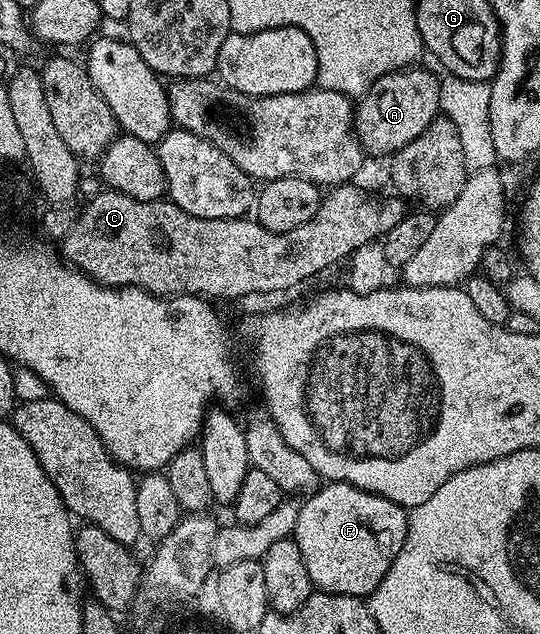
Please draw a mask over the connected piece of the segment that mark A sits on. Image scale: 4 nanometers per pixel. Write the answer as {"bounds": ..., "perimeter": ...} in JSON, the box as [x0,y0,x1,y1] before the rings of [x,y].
{"bounds":[354,67,441,158],"perimeter":[[[409,67],[382,75],[369,87],[367,93],[359,98],[358,104],[354,109],[354,128],[356,137],[360,141],[360,146],[364,148],[365,154],[369,158],[384,156],[387,158],[389,155],[396,154],[399,149],[406,147],[414,139],[418,139],[418,135],[422,135],[426,131],[426,127],[430,127],[430,123],[441,116],[441,78],[439,76],[435,77],[428,69],[420,68]]]}

